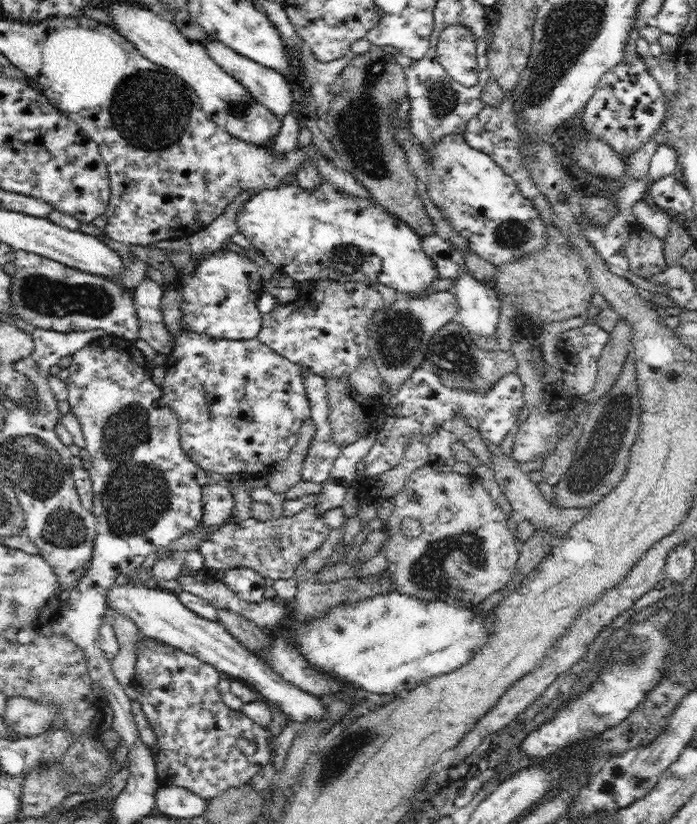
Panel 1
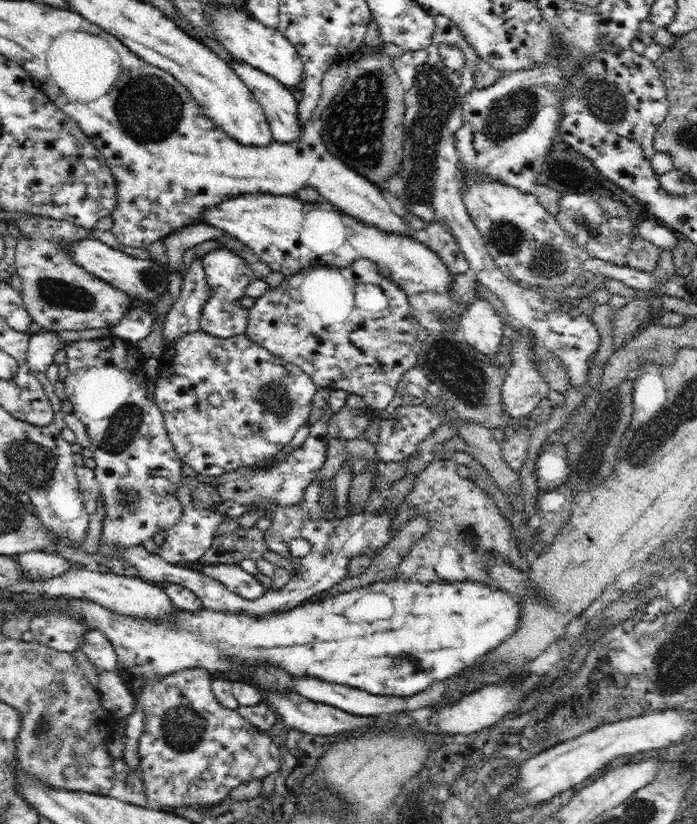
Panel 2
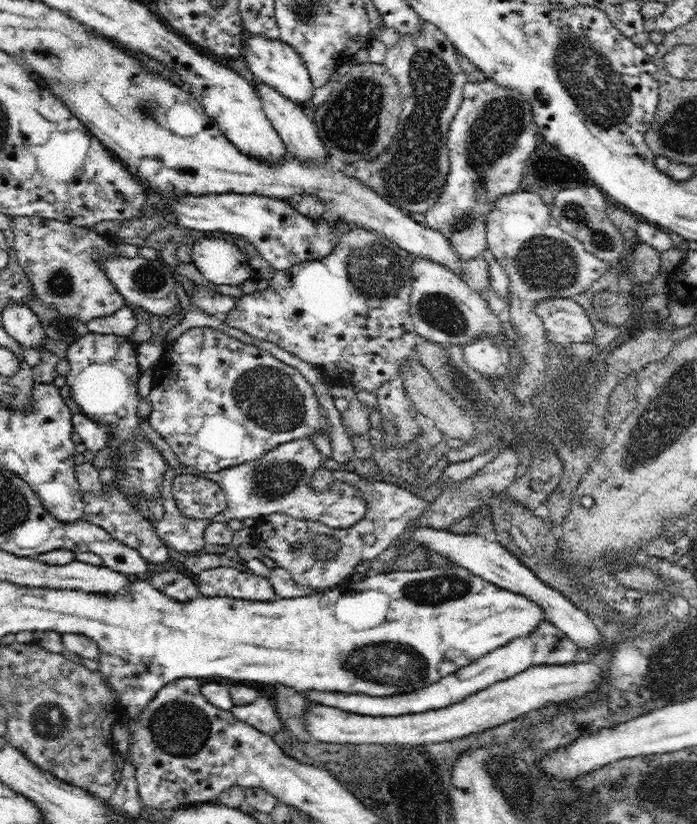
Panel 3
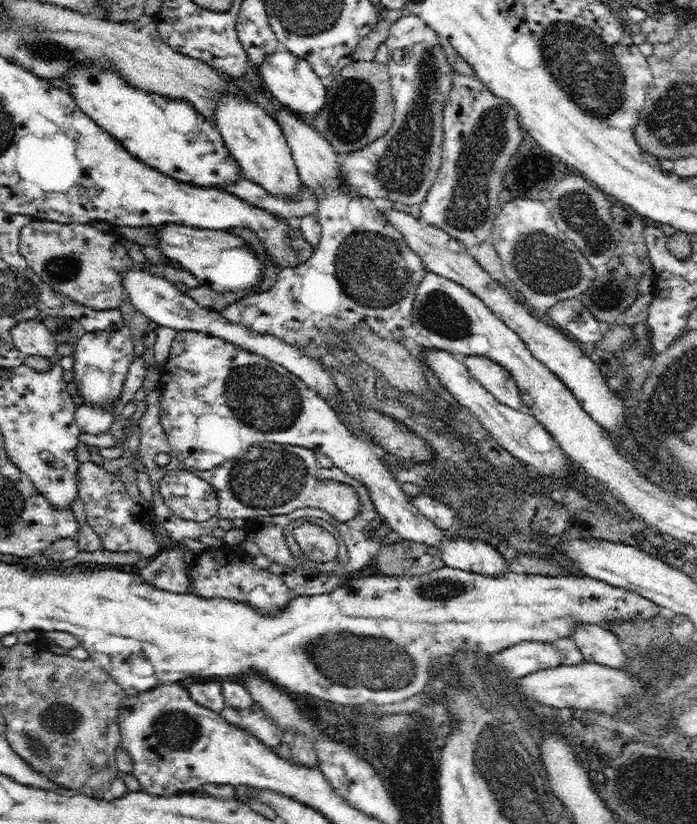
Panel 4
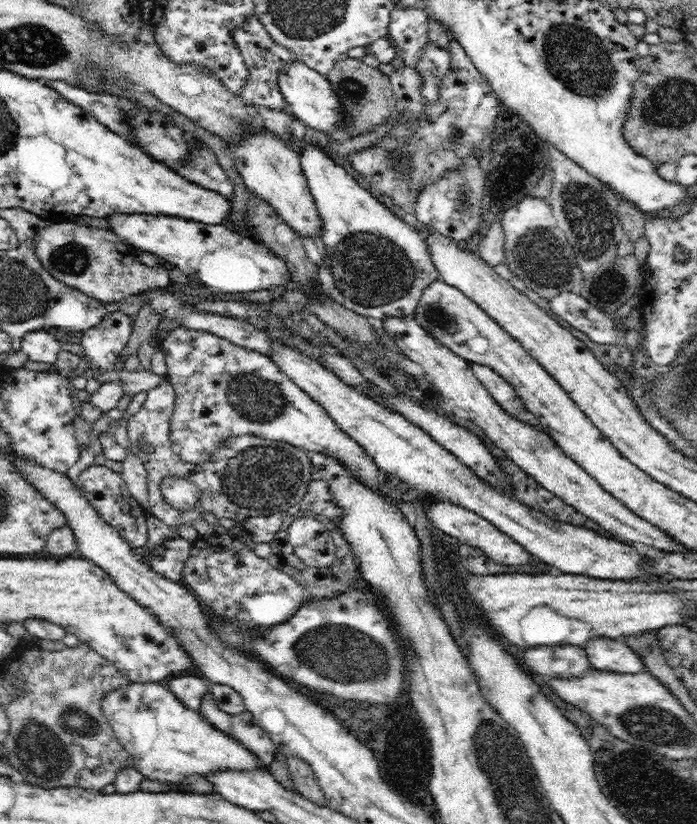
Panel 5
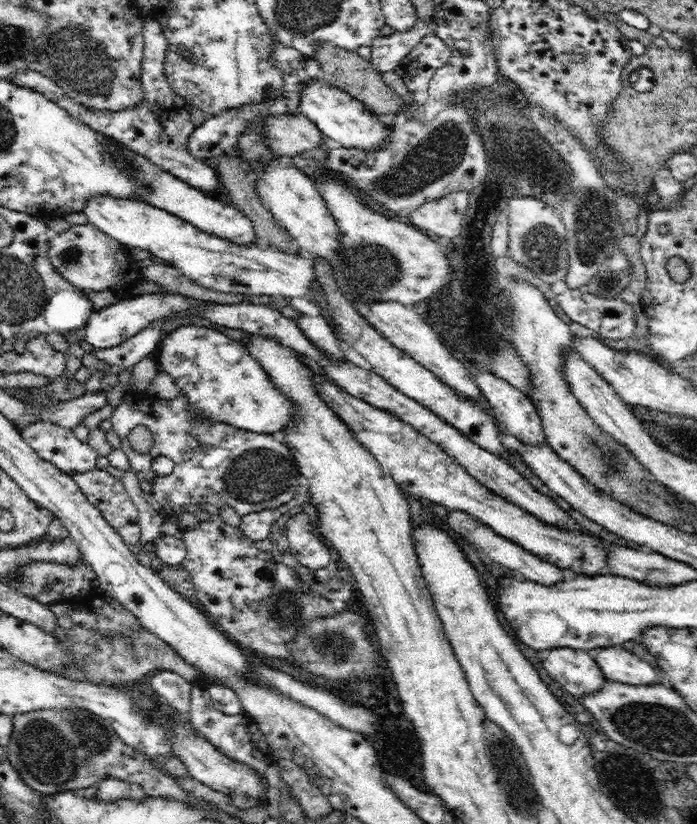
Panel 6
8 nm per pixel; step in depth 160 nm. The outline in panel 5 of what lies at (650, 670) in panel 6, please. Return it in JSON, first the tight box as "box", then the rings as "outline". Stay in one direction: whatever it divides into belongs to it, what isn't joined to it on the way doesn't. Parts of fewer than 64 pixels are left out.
{"box":[585,637,646,674],"outline":[[[594,637],[587,642],[585,648],[592,668],[599,671],[628,674],[646,671],[644,663],[625,639]]]}

